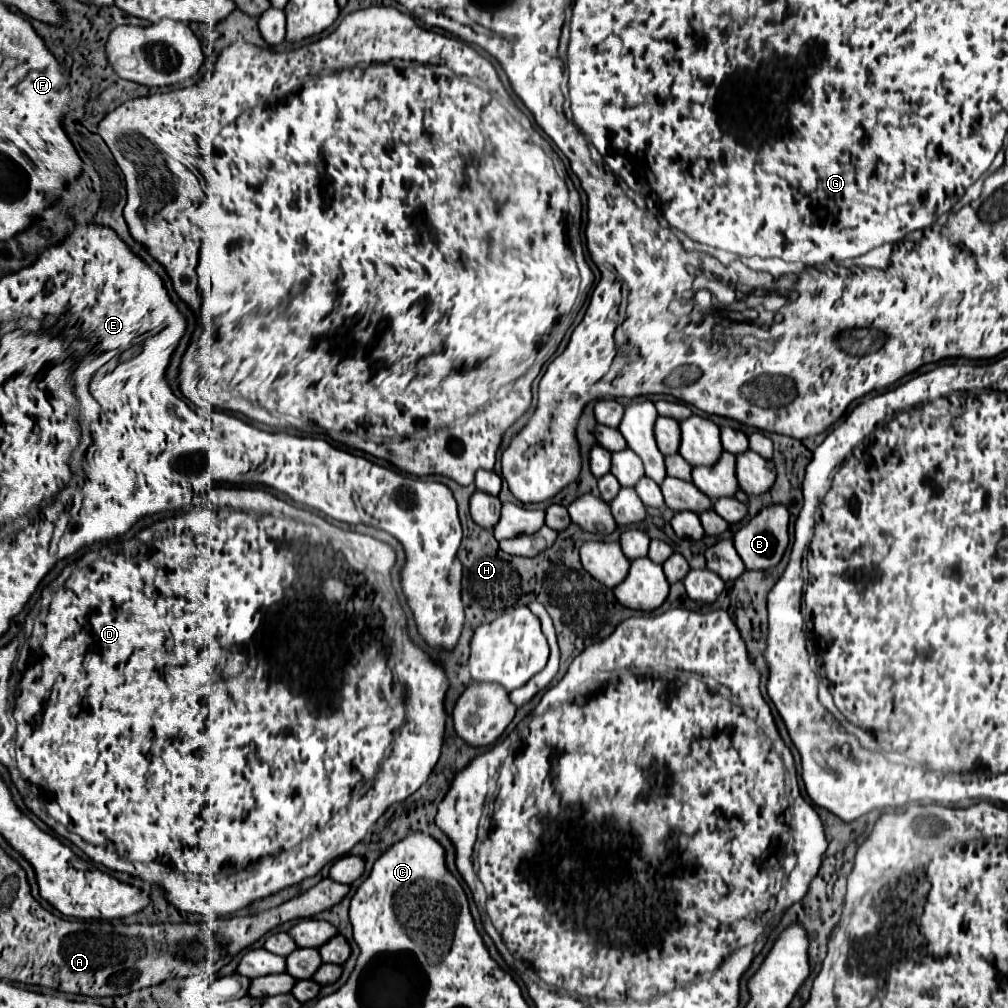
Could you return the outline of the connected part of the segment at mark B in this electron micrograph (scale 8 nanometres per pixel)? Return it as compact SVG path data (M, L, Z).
M769 506L763 508L755 518L751 518L751 522L747 526L743 526L733 542L735 542L735 550L741 556L743 564L747 570L767 570L779 564L779 560L785 554L785 548L789 544L789 512L785 506Z

